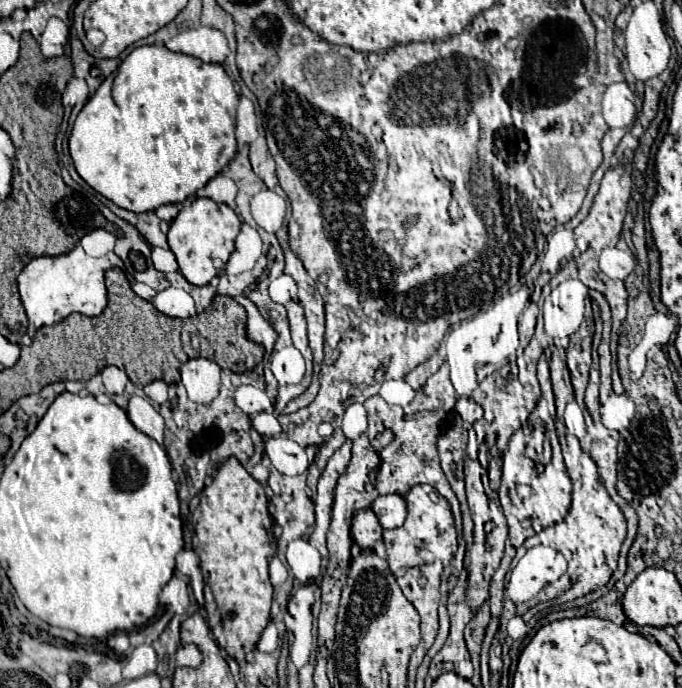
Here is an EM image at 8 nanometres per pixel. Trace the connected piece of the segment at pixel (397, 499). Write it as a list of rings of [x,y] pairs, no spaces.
[[[381,495],[375,499],[371,509],[379,517],[383,529],[397,529],[403,525],[407,515],[407,505],[401,495]]]

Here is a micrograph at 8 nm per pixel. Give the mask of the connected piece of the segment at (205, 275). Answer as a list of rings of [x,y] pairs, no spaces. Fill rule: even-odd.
[[[201,197],[201,199],[195,199],[191,205],[183,207],[179,215],[171,221],[171,227],[167,233],[169,247],[177,257],[181,275],[191,285],[197,285],[197,287],[207,285],[219,273],[213,261],[221,259],[223,263],[227,263],[229,255],[235,249],[235,237],[239,235],[239,229],[241,229],[239,217],[225,203],[215,203],[207,197]]]

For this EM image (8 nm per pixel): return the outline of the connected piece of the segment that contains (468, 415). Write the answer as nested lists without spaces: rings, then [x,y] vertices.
[[[459,399],[457,405],[455,405],[457,413],[461,416],[461,419],[469,425],[473,425],[475,421],[479,421],[483,417],[483,409],[473,401],[473,399]]]

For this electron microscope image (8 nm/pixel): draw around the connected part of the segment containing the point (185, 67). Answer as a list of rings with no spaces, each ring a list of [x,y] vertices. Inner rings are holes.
[[[165,45],[135,47],[119,69],[103,80],[77,115],[69,135],[73,165],[89,187],[127,211],[145,213],[155,211],[161,205],[183,203],[233,159],[237,151],[237,101],[239,97],[233,83],[221,65],[209,65],[191,55],[173,53]],[[149,101],[151,105],[163,105],[163,113],[145,113],[143,119],[141,113],[137,117],[123,117],[123,111],[119,109],[141,107],[141,103],[147,105]]]

